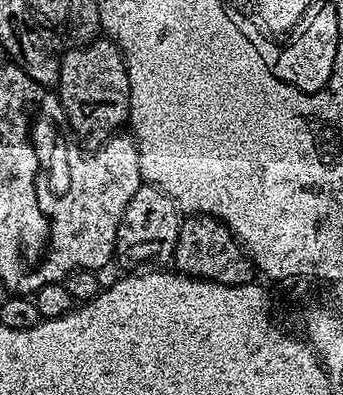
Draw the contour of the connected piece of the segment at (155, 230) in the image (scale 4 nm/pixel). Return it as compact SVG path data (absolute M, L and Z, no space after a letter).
M142 183L139 190L135 190L135 198L127 202L127 210L123 210L123 218L117 227L117 251L116 259L122 260L125 264L137 264L133 266L145 266L148 260L158 260L158 265L165 266L173 259L175 242L179 238L183 213L172 198L163 190L159 190L154 184Z

